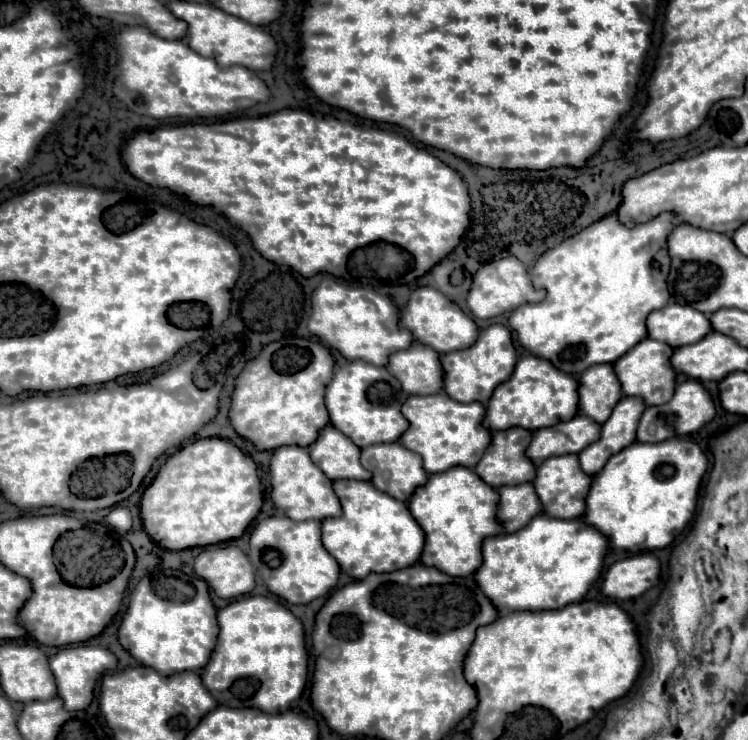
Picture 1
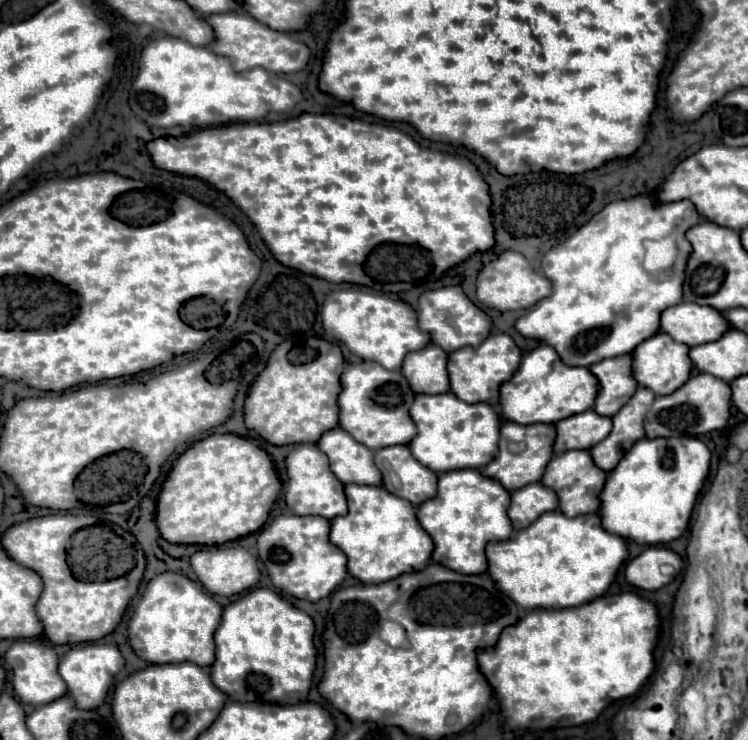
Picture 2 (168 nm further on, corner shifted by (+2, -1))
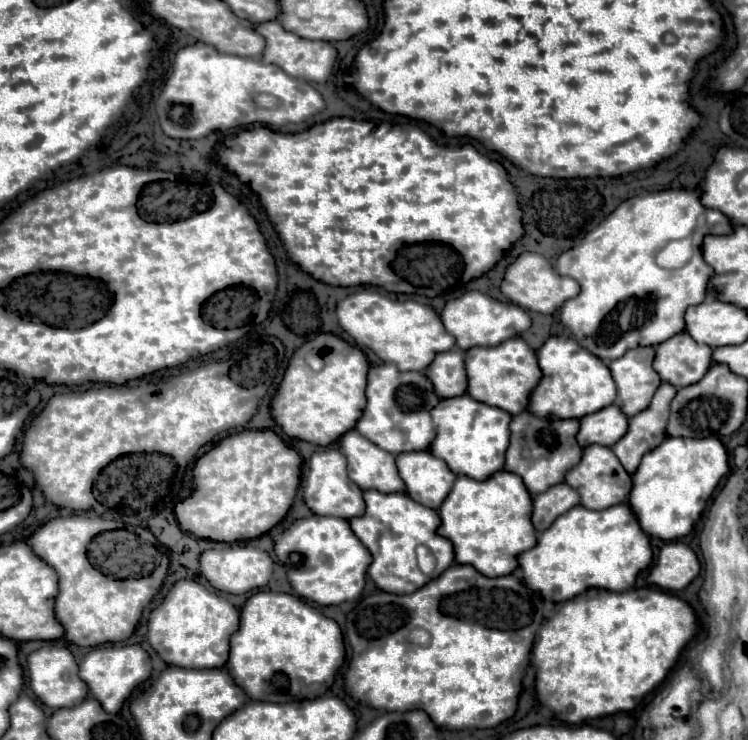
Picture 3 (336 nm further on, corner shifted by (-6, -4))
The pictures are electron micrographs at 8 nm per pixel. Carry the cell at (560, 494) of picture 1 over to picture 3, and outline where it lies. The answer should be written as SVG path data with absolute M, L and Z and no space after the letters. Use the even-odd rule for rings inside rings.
M590 445L582 451L582 459L578 465L574 465L564 481L578 491L580 495L580 505L584 505L586 509L608 509L610 505L622 503L628 493L630 493L630 475L624 473L624 467L620 465L620 461L614 457L610 447L602 447L602 445Z

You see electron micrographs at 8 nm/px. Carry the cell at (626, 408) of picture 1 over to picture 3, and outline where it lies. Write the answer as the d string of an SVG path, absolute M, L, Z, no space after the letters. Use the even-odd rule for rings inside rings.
M662 383L656 389L650 405L638 415L630 417L628 433L618 443L612 445L614 455L628 473L634 473L638 469L640 459L646 451L652 451L664 441L668 407L674 395L676 389L670 383Z

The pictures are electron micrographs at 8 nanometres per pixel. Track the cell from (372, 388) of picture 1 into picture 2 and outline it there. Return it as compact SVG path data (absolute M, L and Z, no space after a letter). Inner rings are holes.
M378 362L348 364L342 378L340 406L340 428L344 428L360 444L380 450L394 444L408 444L414 438L414 420L410 418L410 406L414 392L400 370L386 370Z

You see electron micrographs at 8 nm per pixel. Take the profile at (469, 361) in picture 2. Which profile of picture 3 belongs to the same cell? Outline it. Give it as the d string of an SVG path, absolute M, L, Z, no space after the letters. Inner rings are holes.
M512 337L496 347L472 347L464 353L464 363L468 375L466 393L476 401L506 409L510 415L518 415L528 407L528 395L542 377L534 351L520 337Z

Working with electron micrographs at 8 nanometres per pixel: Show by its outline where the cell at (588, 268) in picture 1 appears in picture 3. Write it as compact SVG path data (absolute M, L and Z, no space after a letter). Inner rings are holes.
M666 189L666 191L650 193L650 195L644 195L644 197L632 197L632 199L624 201L622 205L618 205L618 209L616 209L614 213L610 213L610 217L606 217L606 221L602 221L596 229L592 229L576 247L564 251L564 253L558 257L558 261L556 261L556 271L558 271L560 275L568 275L568 277L572 277L572 279L576 279L576 281L580 283L580 293L578 293L574 299L568 299L568 301L560 307L560 323L568 329L570 337L574 337L574 339L578 341L578 345L582 345L586 351L590 351L592 355L596 355L596 357L602 359L602 361L618 359L618 357L622 357L622 353L626 353L626 351L630 351L630 349L648 347L648 345L658 345L658 343L662 343L662 341L666 341L666 339L678 335L678 333L684 329L684 311L686 311L690 305L698 305L698 303L704 301L704 297L706 297L706 283L708 283L708 279L710 279L710 275L712 275L712 269L708 269L708 265L706 265L706 261L702 259L702 253L700 253L700 237L704 237L704 235L708 235L708 233L712 233L712 235L724 235L724 233L730 233L730 229L732 229L730 221L728 221L724 215L720 215L720 211L716 211L716 209L706 209L706 207L700 203L698 191ZM702 215L704 215L704 223L706 223L704 227L698 223ZM694 231L698 233L698 237L696 237L696 253L694 253L694 257L690 259L690 263L684 265L682 269L660 269L660 267L656 265L656 261L654 261L654 255L656 255L668 241L692 237Z

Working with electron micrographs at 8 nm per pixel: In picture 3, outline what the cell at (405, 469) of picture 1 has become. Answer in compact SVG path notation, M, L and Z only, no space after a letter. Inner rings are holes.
M408 451L408 453L398 453L396 455L396 467L406 483L406 495L420 505L426 505L430 509L438 509L442 501L448 497L456 475L448 469L448 465L442 459L432 457L428 451Z

